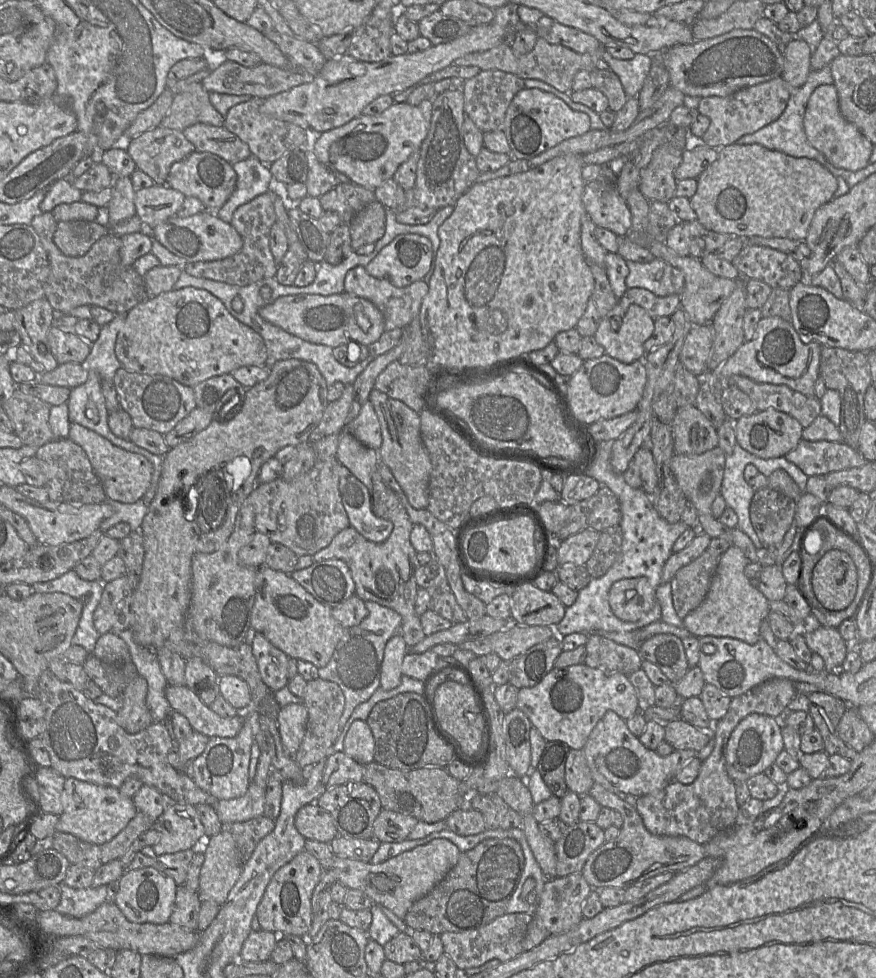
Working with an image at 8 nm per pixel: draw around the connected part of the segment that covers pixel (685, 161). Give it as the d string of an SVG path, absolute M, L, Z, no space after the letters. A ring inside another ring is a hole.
M693 141L682 153L682 162L674 172L677 181L695 178L705 171L718 158L718 149L701 141Z

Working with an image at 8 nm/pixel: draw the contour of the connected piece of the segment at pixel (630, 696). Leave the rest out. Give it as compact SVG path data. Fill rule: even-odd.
M585 664L573 665L563 669L553 668L535 686L519 689L516 707L528 717L531 724L546 741L559 741L575 750L584 748L590 733L606 711L614 711L623 720L631 718L639 711L637 692L628 676L618 672L605 672Z

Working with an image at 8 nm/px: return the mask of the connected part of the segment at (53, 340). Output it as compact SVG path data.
M54 325L48 331L48 342L58 364L69 362L82 364L91 351L89 342Z

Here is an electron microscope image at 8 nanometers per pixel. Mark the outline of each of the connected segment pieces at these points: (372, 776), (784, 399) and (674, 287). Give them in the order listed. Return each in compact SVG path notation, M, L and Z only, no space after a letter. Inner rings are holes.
M373 761L364 765L363 781L376 790L383 809L412 816L426 823L445 820L458 808L467 806L464 804L461 782L452 777L446 768L429 767L402 771Z
M734 375L725 382L745 392L758 411L774 409L787 413L797 419L803 428L821 415L818 398L806 396L786 385L759 383L741 375Z
M655 258L648 263L626 261L629 275L627 288L643 288L659 297L681 294L685 277L681 270L663 259Z

